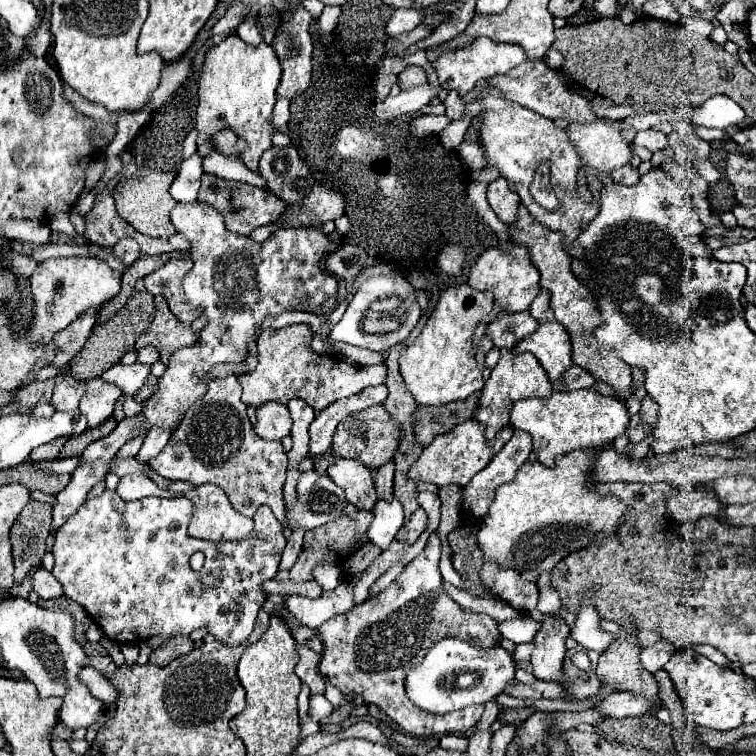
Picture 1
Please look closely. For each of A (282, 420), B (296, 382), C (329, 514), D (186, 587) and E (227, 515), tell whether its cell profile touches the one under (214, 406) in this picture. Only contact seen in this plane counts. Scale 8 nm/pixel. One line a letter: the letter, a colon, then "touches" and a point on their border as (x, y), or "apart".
A: touches (263, 437)
B: touches (241, 392)
C: touches (284, 515)
D: touches (271, 510)
E: touches (227, 498)

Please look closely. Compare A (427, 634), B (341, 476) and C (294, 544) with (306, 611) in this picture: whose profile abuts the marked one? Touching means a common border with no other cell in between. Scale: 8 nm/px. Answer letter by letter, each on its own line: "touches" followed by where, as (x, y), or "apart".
A: touches (335, 615)
B: apart
C: apart

